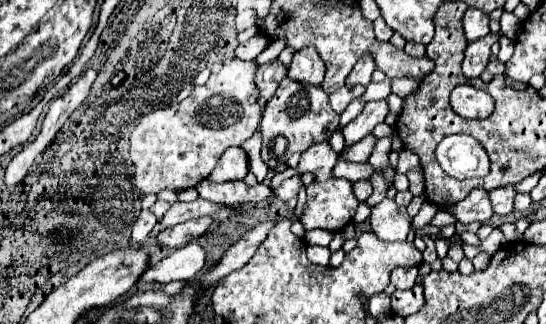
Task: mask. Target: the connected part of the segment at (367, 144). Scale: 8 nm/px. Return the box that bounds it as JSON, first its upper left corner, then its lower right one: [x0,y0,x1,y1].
[340,134,376,164]

